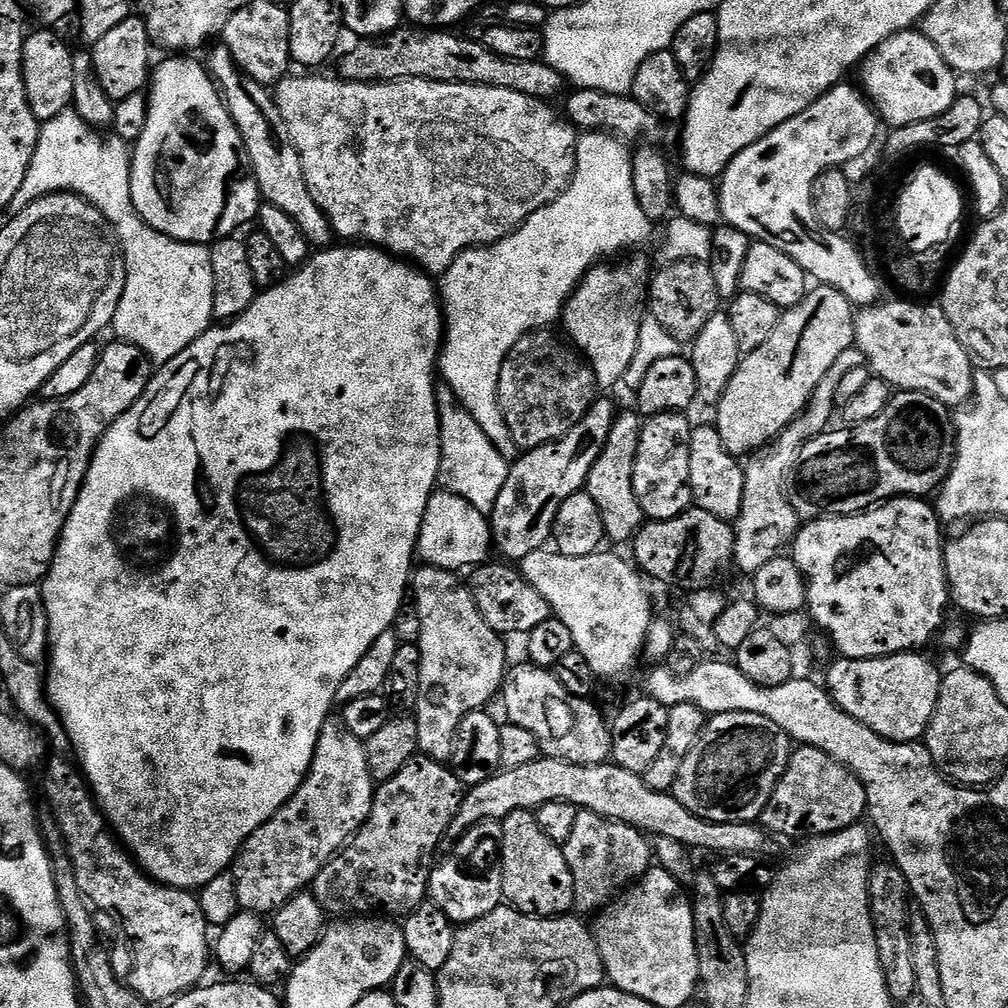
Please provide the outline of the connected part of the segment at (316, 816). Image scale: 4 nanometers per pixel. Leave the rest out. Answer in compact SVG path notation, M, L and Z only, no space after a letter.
M329 715L320 731L312 769L300 789L266 823L258 826L258 830L250 834L248 841L236 853L234 875L241 909L257 914L274 914L290 897L305 891L315 881L316 875L335 858L336 853L366 822L372 809L372 801L376 798L376 789L377 785L368 765L365 741L359 740L339 715Z

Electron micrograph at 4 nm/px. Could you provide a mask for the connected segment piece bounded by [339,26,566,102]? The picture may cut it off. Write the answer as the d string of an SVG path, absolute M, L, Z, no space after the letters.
M401 26L379 38L364 38L357 48L348 52L348 57L340 64L339 75L346 80L355 80L358 84L375 84L386 80L433 80L434 82L450 82L451 84L485 84L491 88L505 88L521 92L527 96L545 102L551 101L566 85L563 73L545 64L543 59L530 62L518 62L510 58L502 58L502 54L494 54L479 39L467 40L464 36L455 36L455 31L442 28L425 28L423 26Z

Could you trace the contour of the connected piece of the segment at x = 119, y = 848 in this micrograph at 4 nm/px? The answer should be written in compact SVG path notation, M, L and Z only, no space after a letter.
M53 755L46 764L48 777L44 780L44 792L48 795L48 804L52 816L61 830L68 850L68 858L73 864L74 878L77 879L78 888L81 890L88 904L97 913L109 912L120 923L126 939L132 943L132 973L126 976L126 984L149 1005L155 1006L159 1000L165 1002L183 996L185 992L197 987L205 979L204 971L210 964L210 925L204 919L200 909L199 899L191 891L182 888L170 888L158 880L152 879L135 859L127 848L112 831L103 812L96 802L88 781L84 779L81 769L73 766L68 768L67 755Z

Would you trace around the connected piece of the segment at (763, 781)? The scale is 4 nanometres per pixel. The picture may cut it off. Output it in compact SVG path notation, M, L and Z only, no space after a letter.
M715 714L702 730L694 750L676 775L670 790L690 814L710 822L759 821L794 751L794 741L762 714Z

